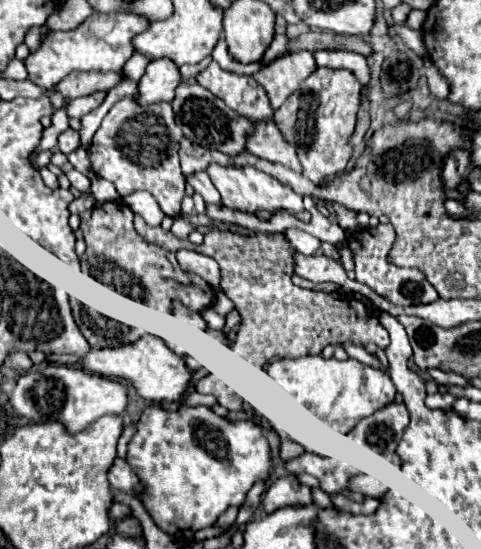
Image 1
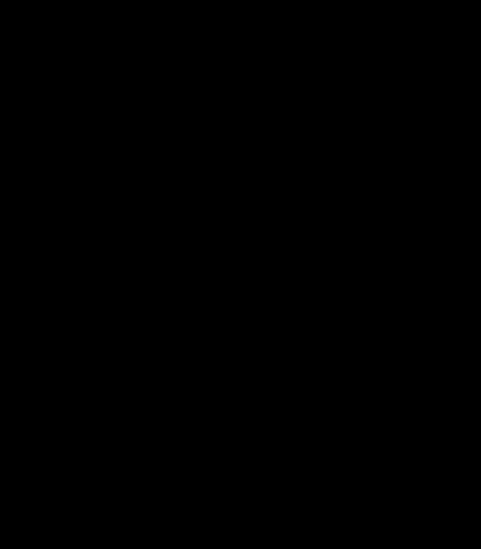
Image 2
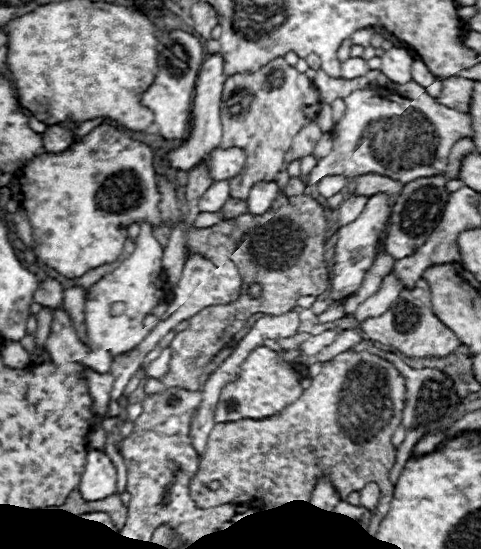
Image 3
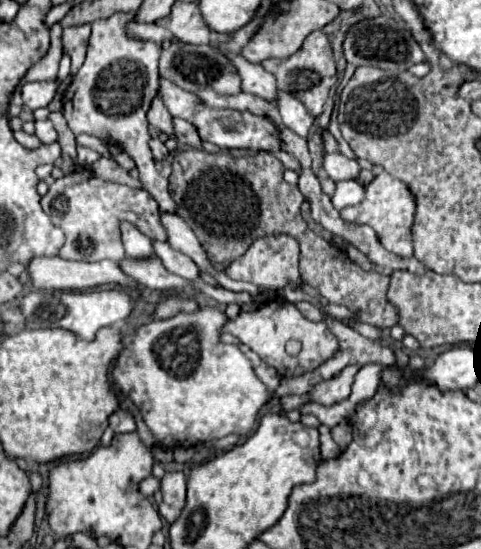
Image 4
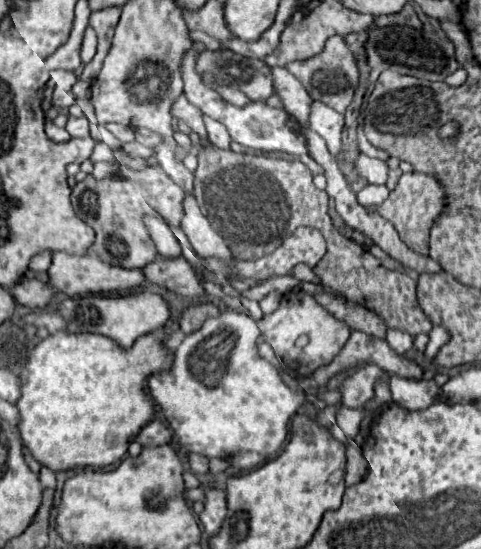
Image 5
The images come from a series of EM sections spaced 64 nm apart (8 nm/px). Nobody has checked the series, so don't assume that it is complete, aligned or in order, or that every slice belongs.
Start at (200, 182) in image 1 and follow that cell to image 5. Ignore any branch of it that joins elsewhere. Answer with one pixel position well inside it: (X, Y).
(219, 136)

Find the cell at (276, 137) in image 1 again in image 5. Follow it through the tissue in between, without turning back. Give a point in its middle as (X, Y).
(328, 125)

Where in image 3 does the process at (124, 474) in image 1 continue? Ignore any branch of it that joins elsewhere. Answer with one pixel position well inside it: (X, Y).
(58, 137)

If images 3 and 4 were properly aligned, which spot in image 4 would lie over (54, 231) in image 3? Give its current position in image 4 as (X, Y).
(214, 412)

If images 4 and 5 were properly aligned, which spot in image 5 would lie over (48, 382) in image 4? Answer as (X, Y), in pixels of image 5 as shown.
(73, 392)

